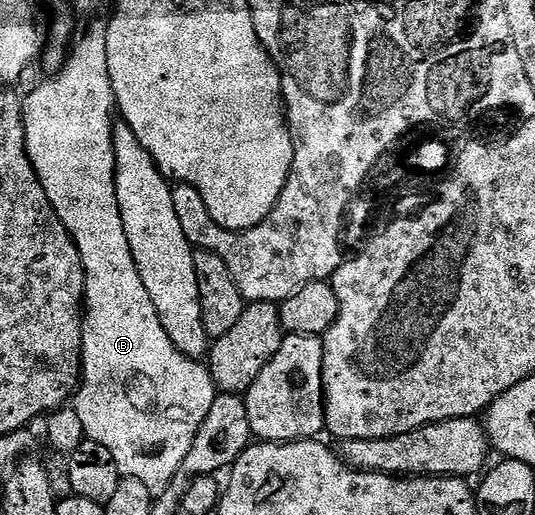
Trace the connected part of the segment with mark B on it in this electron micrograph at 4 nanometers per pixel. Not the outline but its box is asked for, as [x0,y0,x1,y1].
[22,22,218,495]

